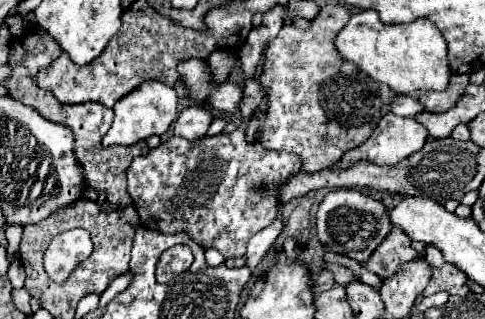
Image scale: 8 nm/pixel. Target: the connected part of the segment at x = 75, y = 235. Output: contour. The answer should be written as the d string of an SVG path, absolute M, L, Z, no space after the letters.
M73 228L55 236L45 252L43 266L53 282L65 282L71 270L77 268L93 252L91 234L81 228Z

